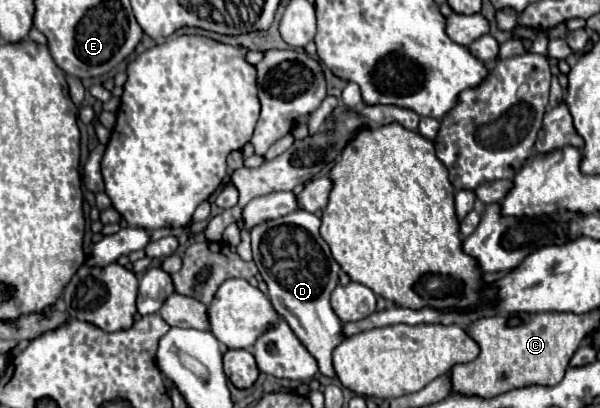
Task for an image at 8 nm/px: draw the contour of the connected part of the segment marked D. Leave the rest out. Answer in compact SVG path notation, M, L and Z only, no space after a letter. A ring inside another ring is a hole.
M293 211L285 217L263 221L251 229L253 261L269 287L269 299L275 311L289 323L299 341L317 359L319 371L335 377L331 365L333 349L343 341L341 319L329 305L331 291L339 285L341 267L333 259L329 245L319 235L321 219L309 211Z

